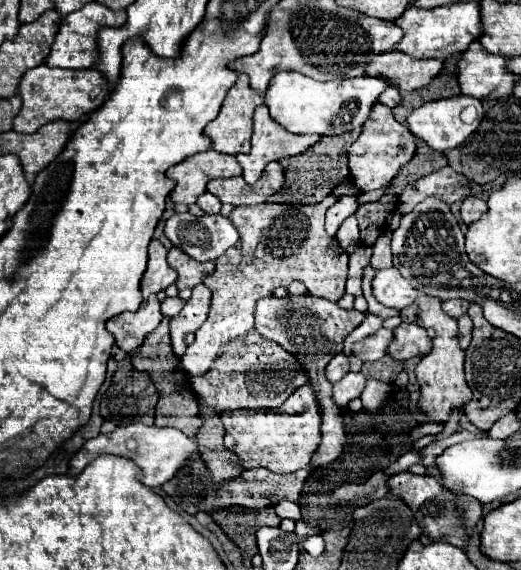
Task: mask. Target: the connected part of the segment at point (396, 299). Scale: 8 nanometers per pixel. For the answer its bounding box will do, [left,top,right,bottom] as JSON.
[372,266,418,310]

